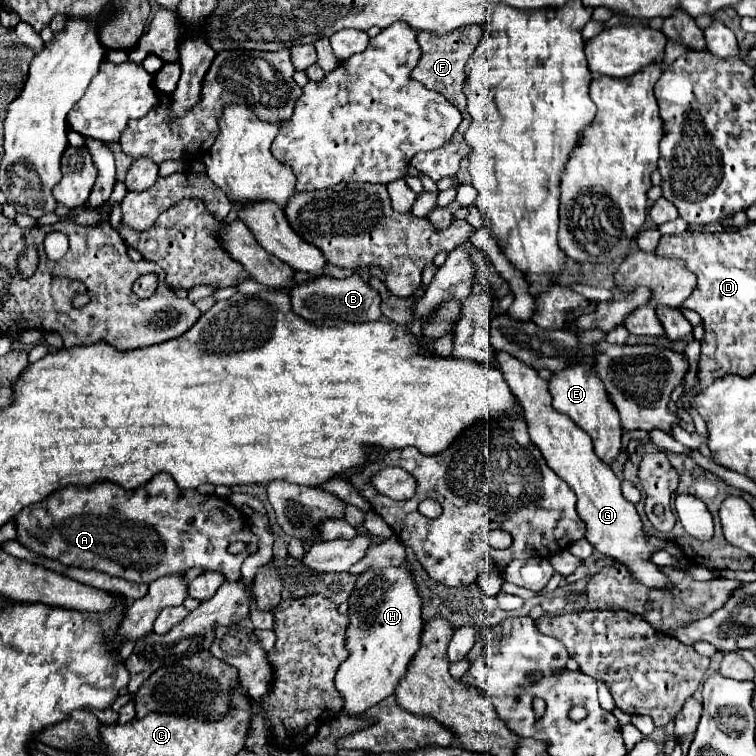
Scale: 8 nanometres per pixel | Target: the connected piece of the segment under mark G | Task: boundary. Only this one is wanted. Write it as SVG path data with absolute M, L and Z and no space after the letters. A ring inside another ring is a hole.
M498 352L498 364L504 372L504 380L510 386L512 394L518 398L524 420L528 424L530 440L540 448L546 464L574 490L578 496L576 510L578 516L586 522L586 540L600 554L610 556L612 560L628 566L632 578L644 584L646 588L668 588L668 576L650 562L654 554L654 546L648 544L648 534L644 534L642 520L632 502L628 502L620 492L620 480L614 476L612 468L602 462L592 448L592 440L584 430L580 430L566 414L560 414L552 408L552 396L548 392L546 380L538 376L538 372L524 362L512 358L510 354Z

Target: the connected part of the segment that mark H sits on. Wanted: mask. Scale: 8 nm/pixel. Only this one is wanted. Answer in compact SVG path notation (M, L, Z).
M410 564L382 570L368 570L360 574L356 588L348 600L348 638L346 648L350 650L348 660L336 672L336 690L344 704L342 712L360 716L386 696L394 694L398 680L406 674L406 668L420 646L422 634L422 598L418 596Z

